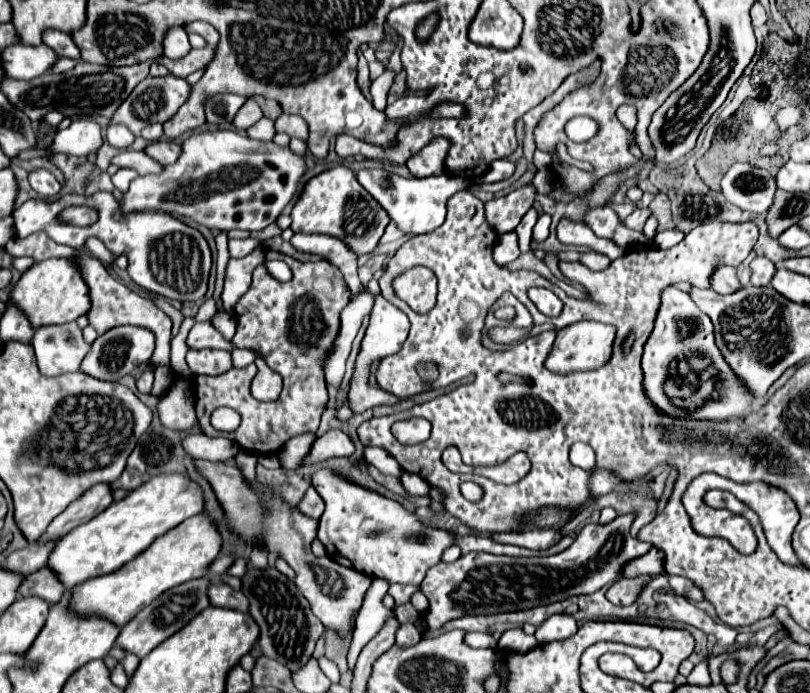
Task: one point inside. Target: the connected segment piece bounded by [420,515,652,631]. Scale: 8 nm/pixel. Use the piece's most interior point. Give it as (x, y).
(478, 583)

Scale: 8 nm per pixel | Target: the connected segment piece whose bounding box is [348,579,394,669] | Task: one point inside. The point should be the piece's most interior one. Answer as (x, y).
(369, 621)

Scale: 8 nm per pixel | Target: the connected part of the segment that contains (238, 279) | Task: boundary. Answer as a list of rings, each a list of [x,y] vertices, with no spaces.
[[[260,245],[242,259],[230,259],[228,269],[226,269],[224,291],[222,291],[222,303],[228,313],[232,313],[236,301],[248,291],[254,269],[264,263],[264,253],[266,253],[266,249],[264,249],[264,245]]]

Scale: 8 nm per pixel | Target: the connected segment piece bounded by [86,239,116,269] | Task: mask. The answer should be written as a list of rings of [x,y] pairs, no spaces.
[[[90,239],[90,241],[86,243],[86,249],[88,249],[94,257],[98,257],[98,259],[108,267],[108,269],[112,267],[112,263],[114,263],[116,257],[114,257],[114,255],[112,255],[112,253],[110,253],[102,243],[100,243],[100,239]]]

